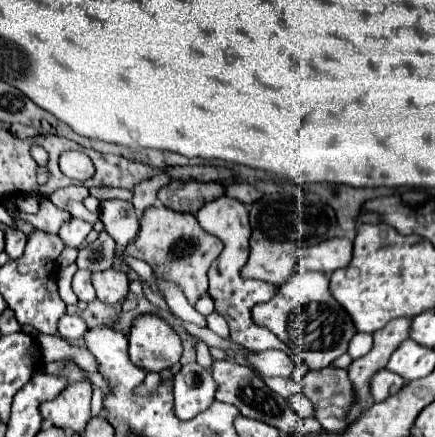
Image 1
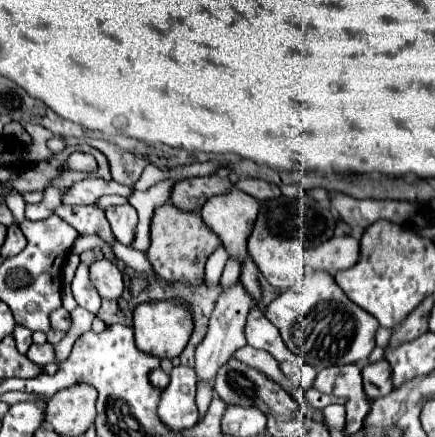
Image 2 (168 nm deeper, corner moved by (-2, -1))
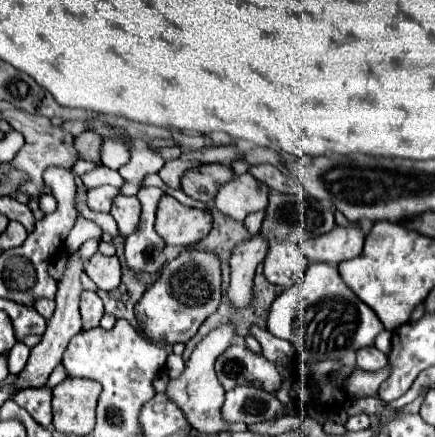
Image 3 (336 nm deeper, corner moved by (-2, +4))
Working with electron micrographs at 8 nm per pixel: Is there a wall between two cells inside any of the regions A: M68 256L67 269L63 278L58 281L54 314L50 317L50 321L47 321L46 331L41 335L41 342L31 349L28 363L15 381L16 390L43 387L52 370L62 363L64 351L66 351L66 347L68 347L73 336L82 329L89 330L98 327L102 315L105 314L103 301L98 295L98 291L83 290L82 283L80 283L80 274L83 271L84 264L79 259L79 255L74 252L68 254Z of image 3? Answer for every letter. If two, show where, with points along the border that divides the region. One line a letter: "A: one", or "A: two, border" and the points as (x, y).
A: two, border (83, 291), (80, 293), (78, 302), (82, 328)

